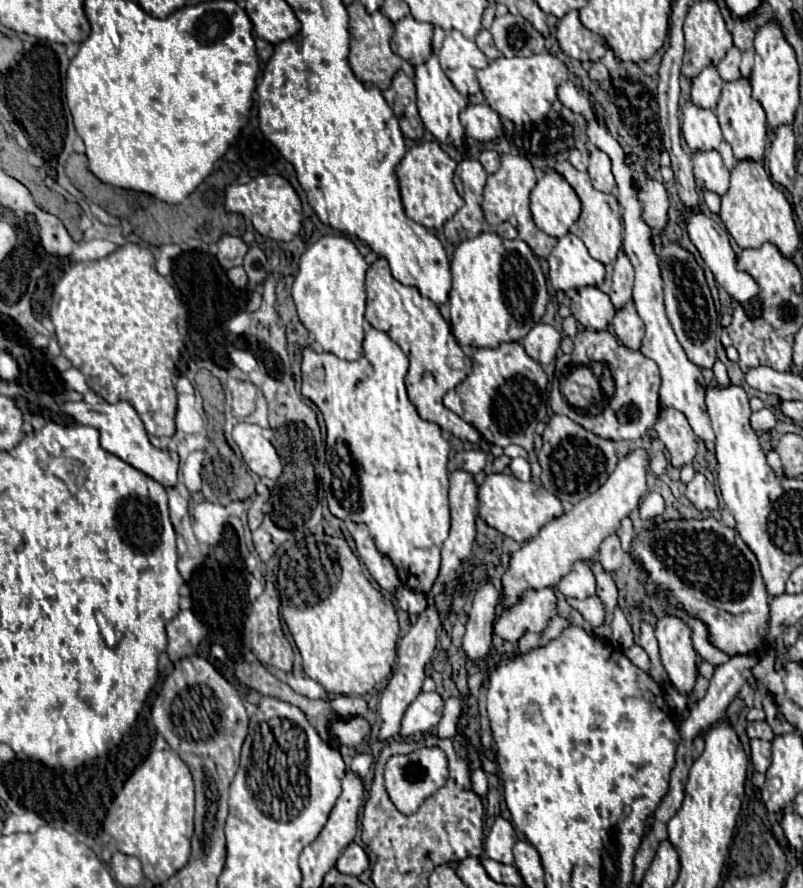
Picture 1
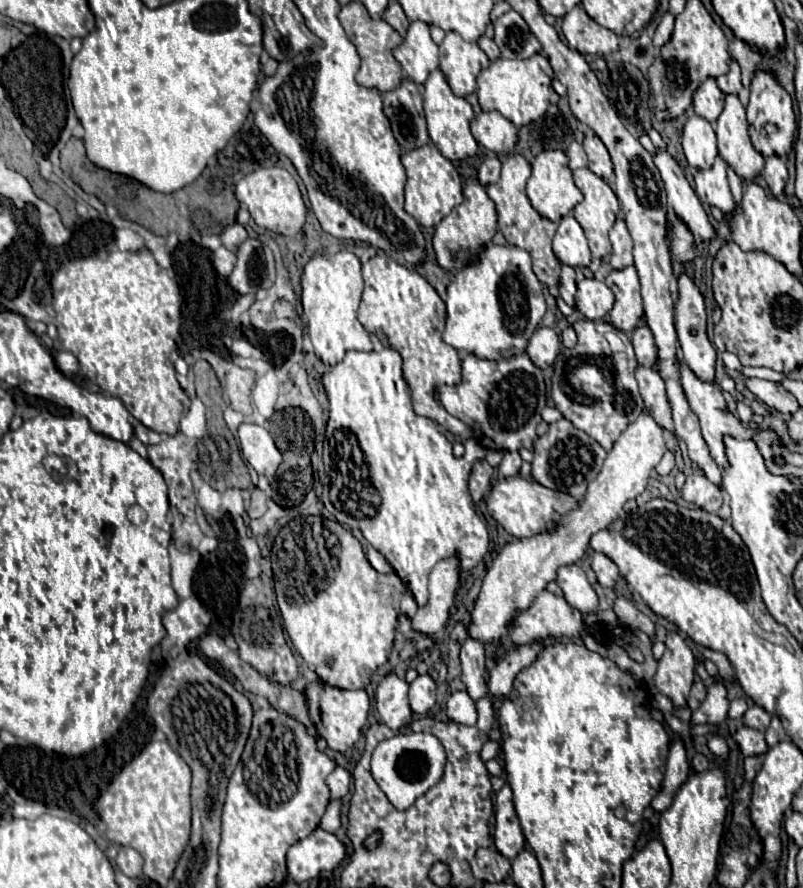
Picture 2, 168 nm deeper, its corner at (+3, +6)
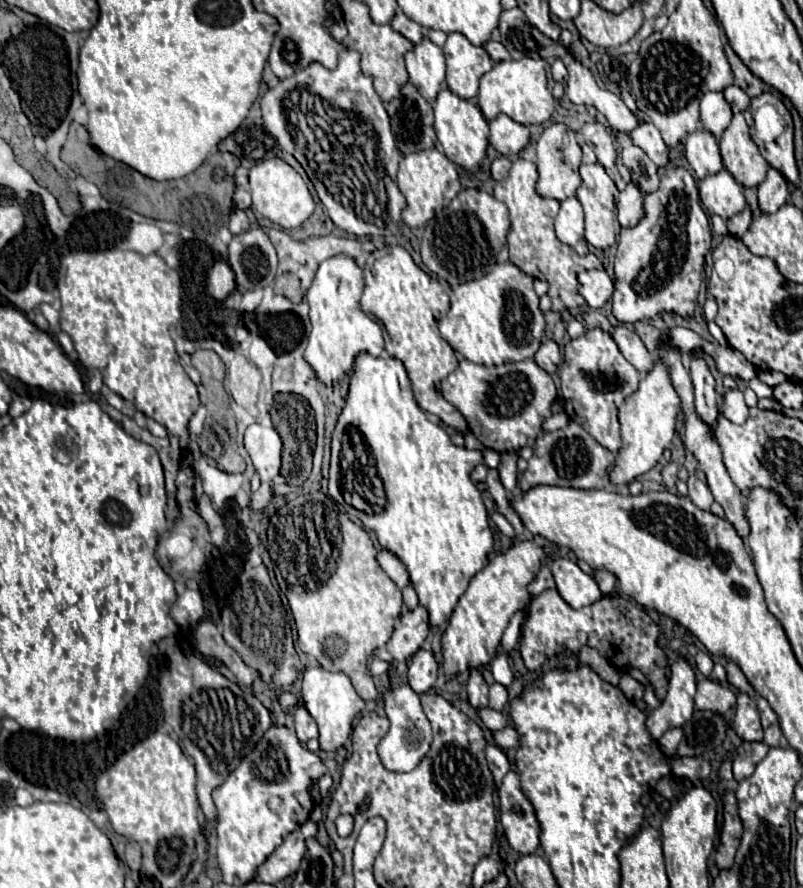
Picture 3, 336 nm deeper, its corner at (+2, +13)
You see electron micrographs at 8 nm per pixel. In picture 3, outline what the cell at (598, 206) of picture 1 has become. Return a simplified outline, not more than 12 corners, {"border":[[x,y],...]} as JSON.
{"border":[[600,164],[580,166],[586,242],[616,244],[616,184]]}

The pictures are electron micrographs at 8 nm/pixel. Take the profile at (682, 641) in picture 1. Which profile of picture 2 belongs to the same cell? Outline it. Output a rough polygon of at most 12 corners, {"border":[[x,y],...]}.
{"border":[[669,633],[653,683],[675,709],[687,707],[693,653]]}

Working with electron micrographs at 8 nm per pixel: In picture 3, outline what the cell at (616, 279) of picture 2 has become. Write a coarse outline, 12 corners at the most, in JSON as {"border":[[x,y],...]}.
{"border":[[664,172],[620,232],[612,314],[692,316],[712,228],[690,172]]}

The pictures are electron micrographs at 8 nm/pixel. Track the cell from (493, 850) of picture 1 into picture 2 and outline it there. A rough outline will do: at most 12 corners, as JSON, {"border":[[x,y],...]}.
{"border":[[511,787],[495,795],[495,845],[515,859],[525,849]]}

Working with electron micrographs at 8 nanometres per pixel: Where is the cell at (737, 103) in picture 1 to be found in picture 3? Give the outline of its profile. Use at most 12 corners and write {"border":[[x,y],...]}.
{"border":[[742,112],[722,132],[720,154],[742,186],[764,180],[768,162]]}

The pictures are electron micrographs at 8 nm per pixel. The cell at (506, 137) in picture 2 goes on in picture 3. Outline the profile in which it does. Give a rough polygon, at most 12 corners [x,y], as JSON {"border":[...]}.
{"border":[[506,114],[488,120],[488,142],[504,156],[528,144],[530,130]]}

